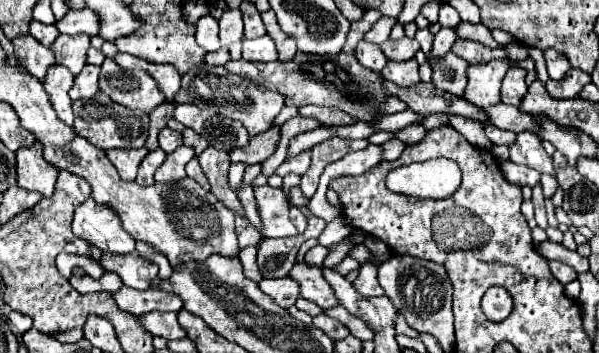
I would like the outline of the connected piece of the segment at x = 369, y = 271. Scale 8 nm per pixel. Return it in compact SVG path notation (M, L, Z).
M366 263L366 265L360 267L360 275L358 275L356 281L352 283L354 289L356 289L362 297L366 297L366 299L384 295L384 289L380 287L380 283L378 283L378 279L376 279L376 271L378 271L378 265Z

